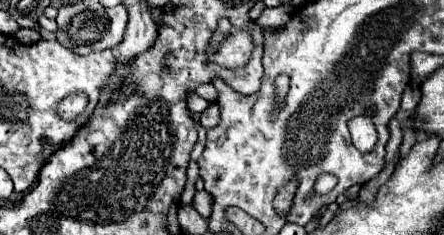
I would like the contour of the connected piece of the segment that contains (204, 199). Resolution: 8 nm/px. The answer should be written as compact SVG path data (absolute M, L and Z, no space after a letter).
M197 191L195 193L195 197L193 197L193 203L191 203L191 207L195 207L205 219L211 215L211 207L213 207L213 199L211 199L211 195L207 193L207 191Z

